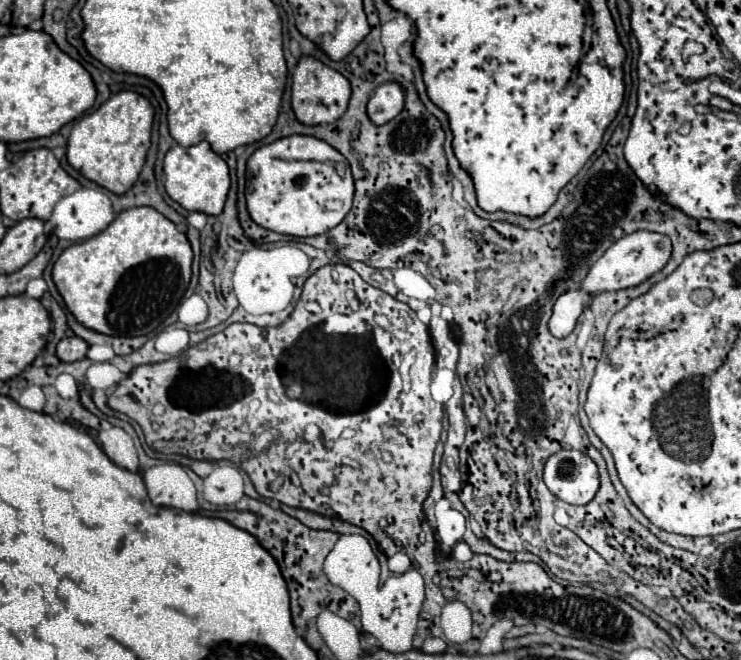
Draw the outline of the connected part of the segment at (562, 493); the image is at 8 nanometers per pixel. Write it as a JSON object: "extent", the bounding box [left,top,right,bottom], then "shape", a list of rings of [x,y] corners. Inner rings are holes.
{"extent":[543,450,599,504],"shape":[[[561,450],[545,462],[543,480],[563,502],[587,504],[599,488],[595,462],[581,450]]]}

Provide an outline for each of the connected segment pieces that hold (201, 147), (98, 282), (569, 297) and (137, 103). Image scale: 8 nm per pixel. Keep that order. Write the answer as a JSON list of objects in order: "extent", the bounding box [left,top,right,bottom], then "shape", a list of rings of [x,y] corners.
[{"extent":[163,140,229,216],"shape":[[[203,140],[193,146],[173,146],[163,160],[163,172],[165,172],[165,190],[167,194],[181,204],[185,210],[197,210],[203,214],[217,216],[223,210],[225,196],[229,192],[229,168],[225,160],[215,154],[209,144]]]},{"extent":[51,206,193,336],"shape":[[[141,206],[117,214],[103,232],[63,250],[51,278],[79,324],[107,336],[143,336],[151,334],[179,306],[191,280],[191,262],[193,252],[187,236],[155,208]]]},{"extent":[549,286,581,338],"shape":[[[581,286],[557,298],[553,306],[553,316],[549,322],[551,334],[555,334],[557,338],[567,336],[575,328],[579,314],[581,314]]]},{"extent":[67,92,151,196],"shape":[[[119,92],[101,104],[95,112],[75,122],[67,140],[67,162],[87,180],[121,196],[135,184],[145,164],[145,156],[151,146],[151,124],[151,104],[135,92]]]}]

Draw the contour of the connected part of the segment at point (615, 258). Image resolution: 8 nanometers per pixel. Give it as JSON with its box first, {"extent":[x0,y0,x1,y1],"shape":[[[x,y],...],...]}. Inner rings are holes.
{"extent":[583,230,673,292],"shape":[[[637,230],[623,238],[619,238],[589,270],[589,276],[583,282],[583,288],[587,292],[603,292],[603,290],[625,290],[639,286],[653,274],[665,268],[673,252],[671,240],[665,234],[649,232],[649,230]]]}

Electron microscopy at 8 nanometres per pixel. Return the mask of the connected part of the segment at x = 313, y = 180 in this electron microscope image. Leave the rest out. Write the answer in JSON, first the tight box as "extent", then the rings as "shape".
{"extent":[247,136,353,238],"shape":[[[313,136],[279,138],[257,148],[247,160],[247,212],[255,224],[279,234],[307,238],[329,232],[351,210],[353,190],[349,162]]]}

